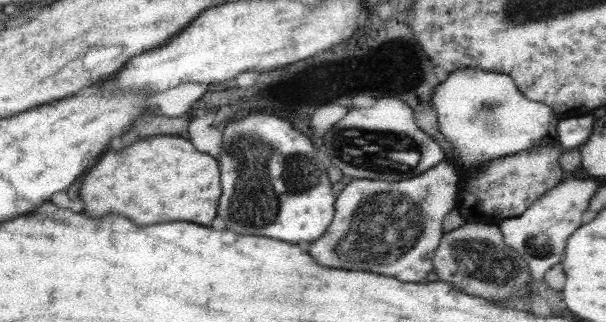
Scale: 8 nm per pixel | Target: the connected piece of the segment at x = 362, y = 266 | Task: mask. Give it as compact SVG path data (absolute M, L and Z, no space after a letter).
M442 161L420 175L397 182L352 178L336 198L336 214L332 216L331 226L317 241L310 243L309 256L313 256L317 264L325 264L331 268L363 270L377 275L392 276L406 283L421 283L427 272L433 270L431 256L435 254L444 236L441 230L443 216L455 206L457 188L460 188L457 184L458 168L448 161Z

